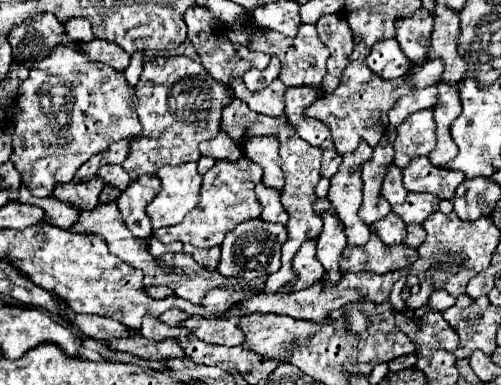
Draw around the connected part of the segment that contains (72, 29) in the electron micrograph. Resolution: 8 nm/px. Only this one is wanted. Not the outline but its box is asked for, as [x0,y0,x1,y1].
[65,17,95,41]

